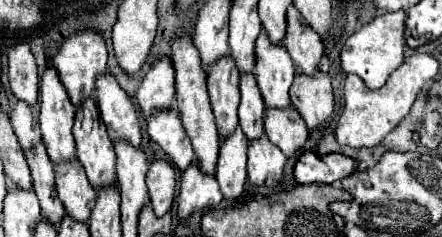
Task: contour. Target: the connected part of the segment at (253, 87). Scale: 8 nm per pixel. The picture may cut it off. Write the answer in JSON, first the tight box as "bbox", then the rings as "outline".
{"bbox":[240,75,264,141],"outline":[[[240,75],[240,127],[250,141],[256,141],[264,135],[264,101],[258,91],[254,75]]]}

